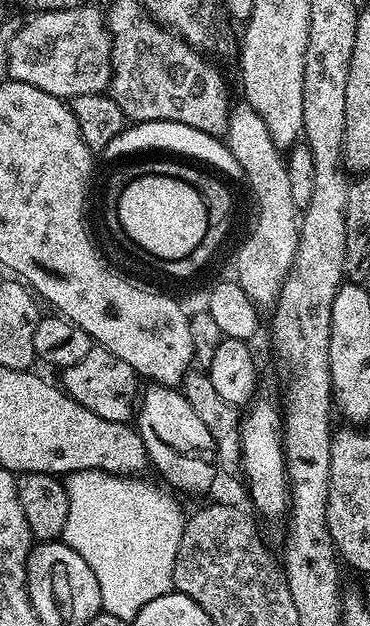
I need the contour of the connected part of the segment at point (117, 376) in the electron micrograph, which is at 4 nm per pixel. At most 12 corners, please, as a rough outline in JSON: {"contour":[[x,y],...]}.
{"contour":[[95,347],[60,370],[60,388],[103,419],[139,405],[131,363]]}

